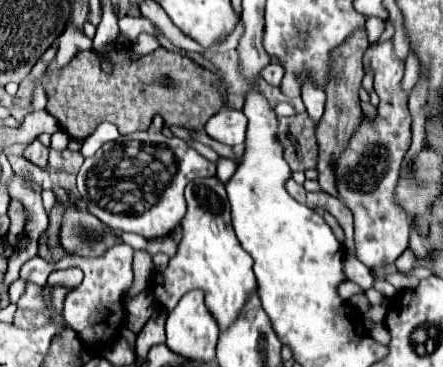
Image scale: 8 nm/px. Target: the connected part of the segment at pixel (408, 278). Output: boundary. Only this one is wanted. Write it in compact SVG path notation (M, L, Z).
M395 273L387 275L387 281L392 284L398 292L412 290L419 284L419 279L412 275Z

